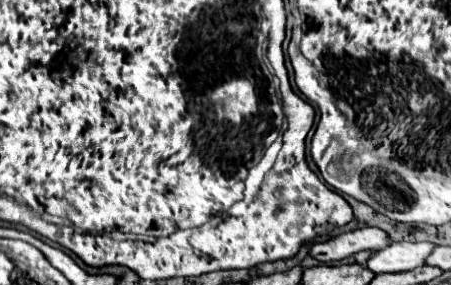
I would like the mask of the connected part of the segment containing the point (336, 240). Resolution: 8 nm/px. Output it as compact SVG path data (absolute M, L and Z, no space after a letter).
M363 227L355 231L341 233L325 243L315 243L309 249L309 255L321 263L331 263L331 261L341 261L357 251L381 251L389 245L389 237L385 231L377 227Z

